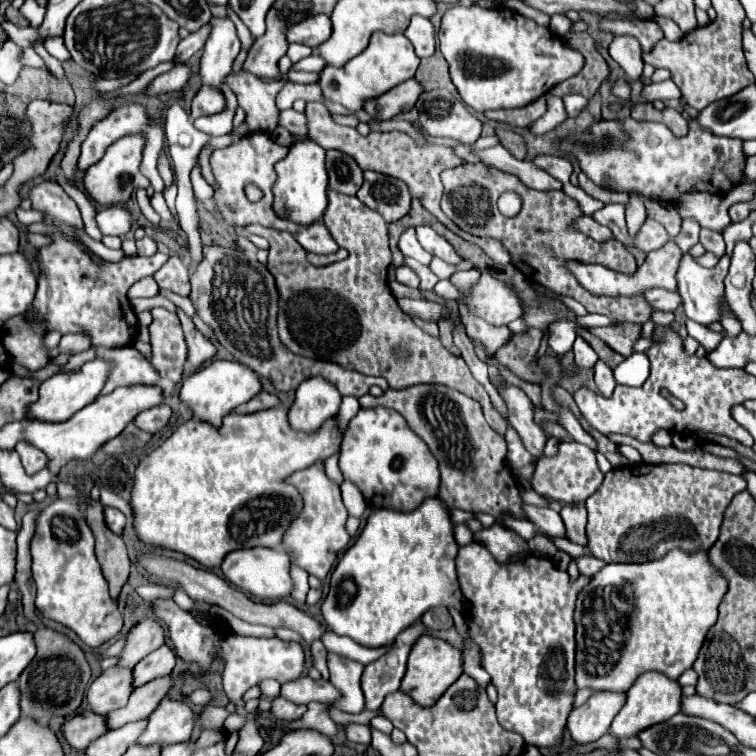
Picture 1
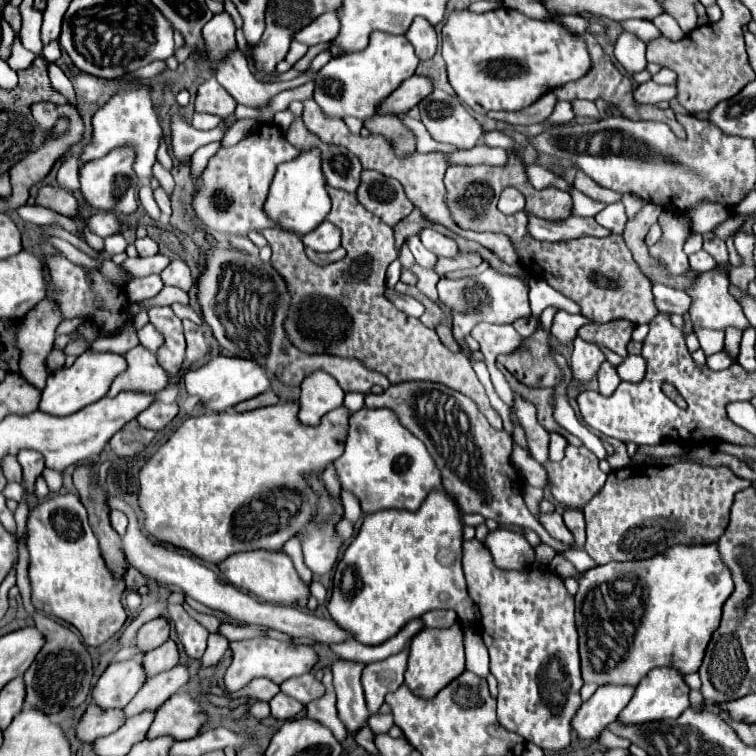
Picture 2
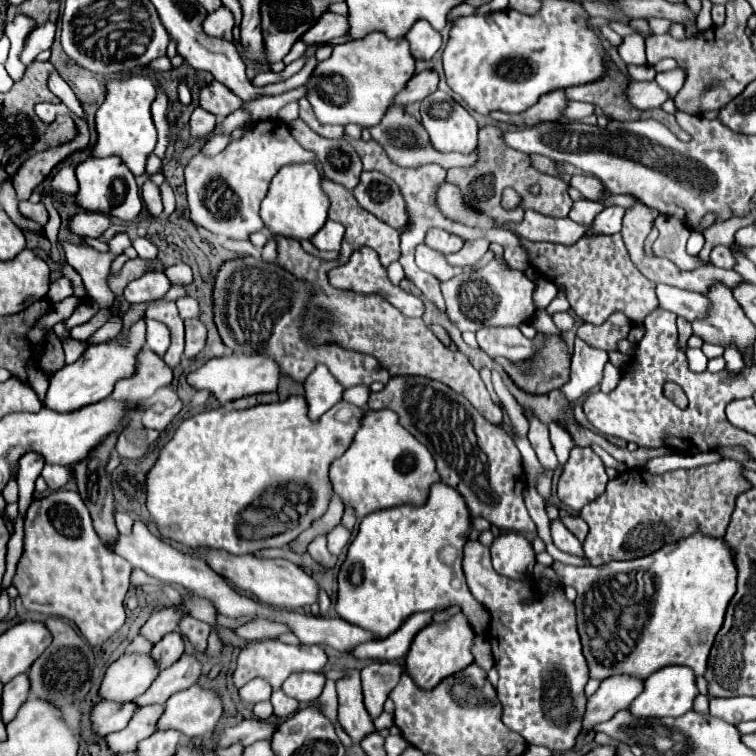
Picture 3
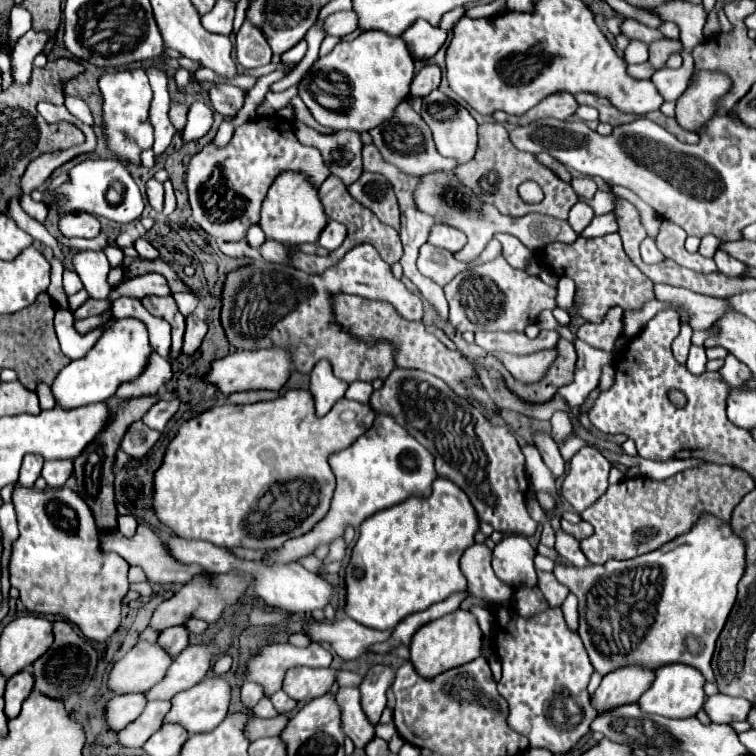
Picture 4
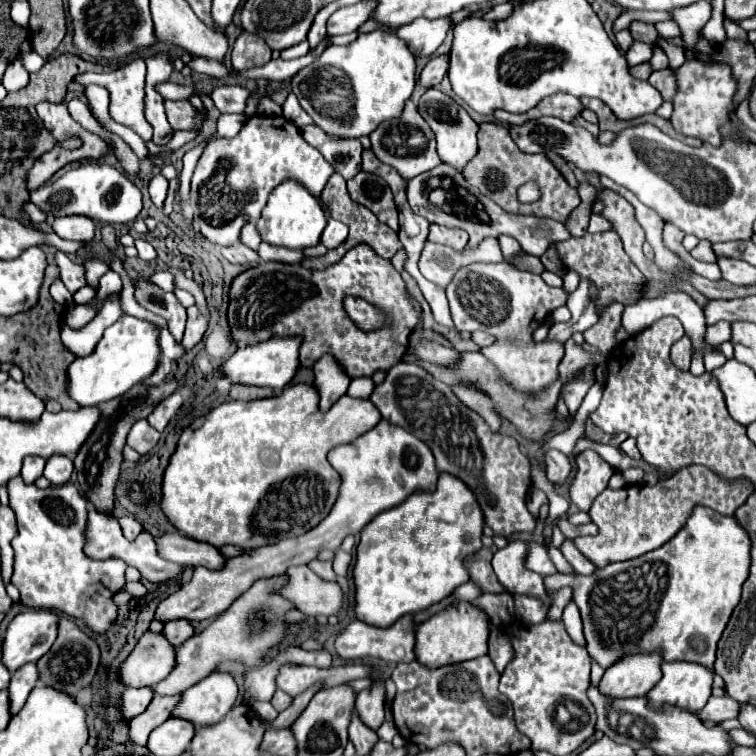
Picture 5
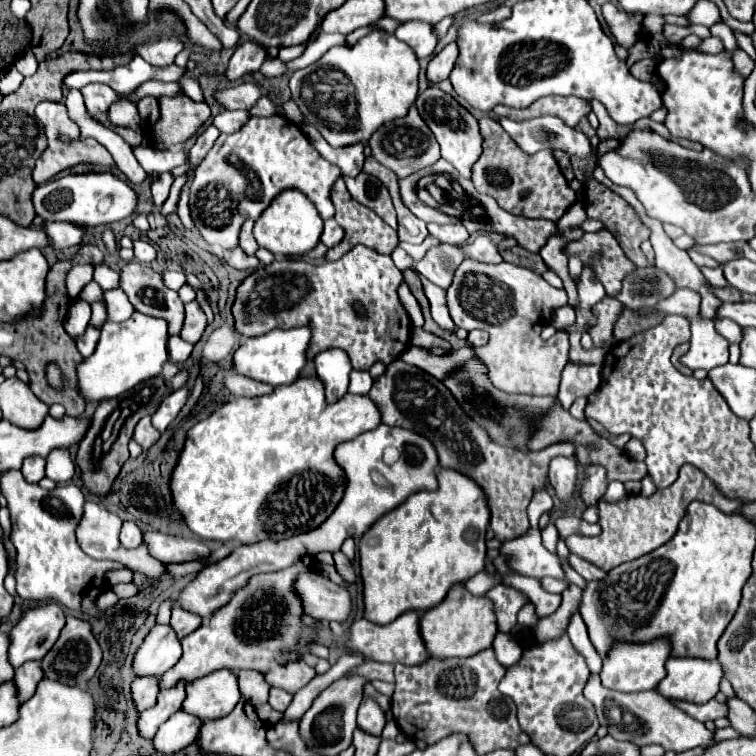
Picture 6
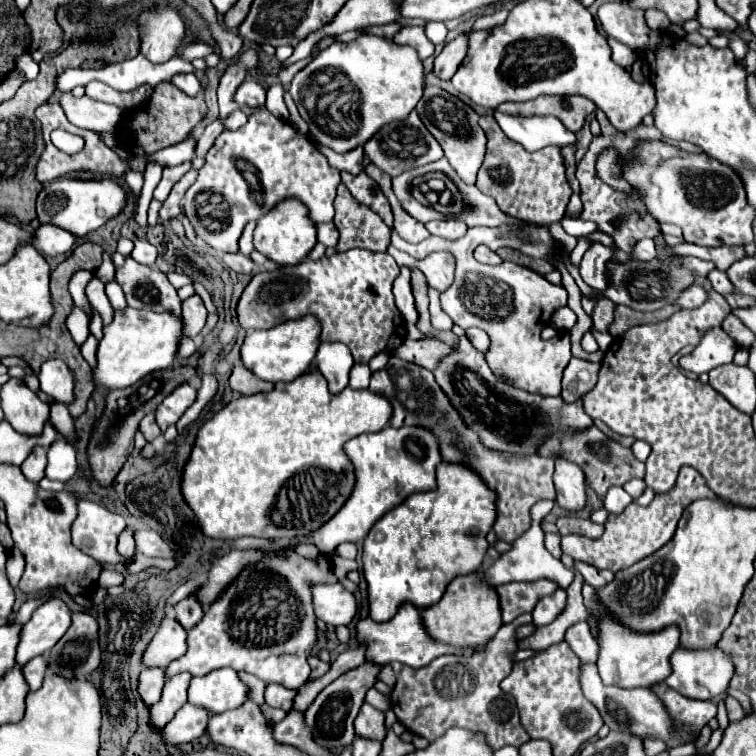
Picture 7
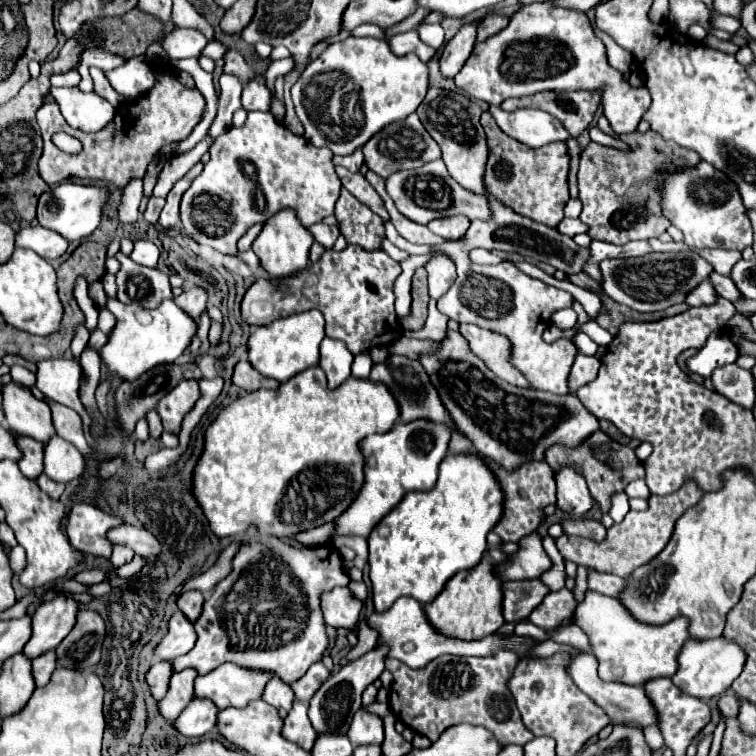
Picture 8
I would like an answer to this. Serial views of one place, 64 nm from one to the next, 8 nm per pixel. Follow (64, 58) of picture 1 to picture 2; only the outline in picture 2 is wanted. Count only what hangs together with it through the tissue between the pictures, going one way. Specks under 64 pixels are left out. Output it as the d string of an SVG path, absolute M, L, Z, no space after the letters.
M52 40L50 44L46 44L44 46L44 58L46 60L52 60L52 62L56 62L60 56L62 56L62 48L60 48L60 42L58 40Z

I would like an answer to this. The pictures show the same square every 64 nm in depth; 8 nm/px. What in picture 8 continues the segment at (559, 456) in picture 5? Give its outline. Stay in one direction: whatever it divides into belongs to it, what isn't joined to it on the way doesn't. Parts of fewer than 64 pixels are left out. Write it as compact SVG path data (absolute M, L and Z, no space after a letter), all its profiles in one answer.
M560 468L556 472L556 486L558 486L558 502L556 506L576 518L582 518L590 506L592 506L592 496L586 486L584 476L578 472L572 472L572 468Z

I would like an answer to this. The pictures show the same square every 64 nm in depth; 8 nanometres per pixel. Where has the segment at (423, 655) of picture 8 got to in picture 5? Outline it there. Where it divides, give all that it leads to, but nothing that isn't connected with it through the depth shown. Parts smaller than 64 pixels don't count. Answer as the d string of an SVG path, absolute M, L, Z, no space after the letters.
M410 616L400 618L390 628L376 628L376 626L368 626L368 624L360 622L360 620L354 620L344 630L340 630L336 634L334 646L336 646L336 652L344 660L350 660L350 662L364 658L364 656L382 658L388 662L412 662L412 660L416 660L416 656L414 656L414 628L412 628Z

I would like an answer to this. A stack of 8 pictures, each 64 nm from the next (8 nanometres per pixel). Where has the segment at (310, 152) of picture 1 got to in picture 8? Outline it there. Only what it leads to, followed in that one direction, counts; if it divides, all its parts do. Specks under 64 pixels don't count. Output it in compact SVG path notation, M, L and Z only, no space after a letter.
M282 208L280 212L276 212L276 216L270 216L264 222L260 234L252 244L252 250L258 254L262 268L268 272L270 278L282 278L300 272L308 264L308 250L312 244L314 236L308 228L304 228L304 224L300 224L296 212L292 212L292 208Z

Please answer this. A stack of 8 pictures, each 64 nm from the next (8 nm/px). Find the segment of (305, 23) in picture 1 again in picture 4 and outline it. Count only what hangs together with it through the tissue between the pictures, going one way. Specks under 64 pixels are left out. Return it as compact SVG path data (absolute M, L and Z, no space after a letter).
M352 10L348 12L336 12L324 18L324 32L328 36L346 36L356 30L356 14Z

